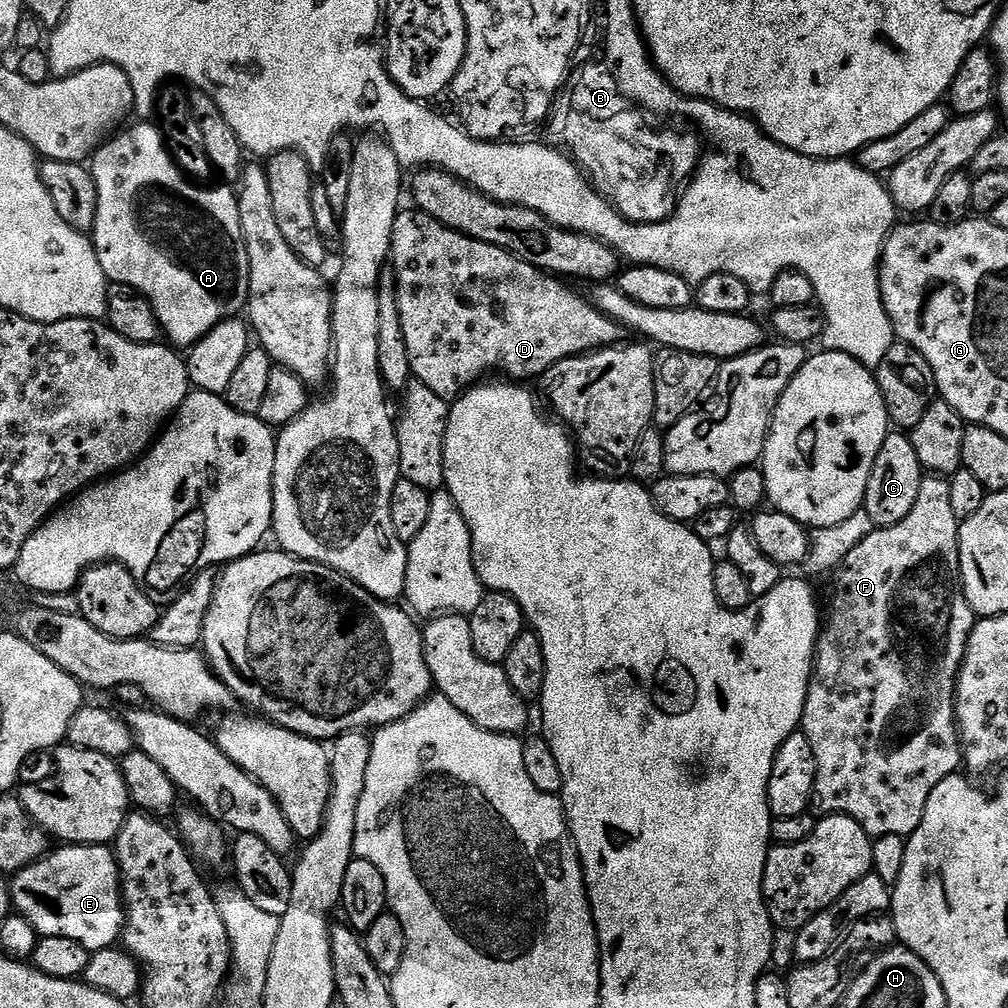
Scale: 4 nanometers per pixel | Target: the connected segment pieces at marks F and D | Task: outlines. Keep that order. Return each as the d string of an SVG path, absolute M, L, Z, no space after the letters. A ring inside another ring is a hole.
M935 474L925 475L918 502L914 502L914 510L889 528L876 528L875 531L859 542L845 560L835 569L832 580L832 605L826 608L826 619L820 629L820 639L816 641L816 662L812 666L812 681L808 683L808 693L804 703L802 731L810 738L810 746L814 746L816 759L816 785L812 791L813 813L821 817L849 816L866 830L873 838L877 836L912 835L922 822L922 814L926 814L926 801L938 782L947 776L957 775L962 764L960 733L956 726L956 679L966 654L968 639L978 619L970 602L966 602L964 584L960 581L960 526L954 509L950 506L950 486L947 479Z
M402 210L394 218L394 234L392 235L392 251L390 253L390 271L396 279L396 293L398 294L398 314L402 318L402 335L406 337L406 354L410 354L410 370L413 377L426 385L438 398L452 402L464 395L469 388L481 383L487 372L501 372L501 377L512 382L535 381L550 366L562 362L571 356L582 356L585 352L594 352L598 348L610 348L625 339L626 329L618 322L614 322L606 314L602 314L587 295L579 296L571 283L557 278L542 269L534 267L530 262L510 254L505 248L475 240L461 232L447 228L442 222L425 216L419 210Z

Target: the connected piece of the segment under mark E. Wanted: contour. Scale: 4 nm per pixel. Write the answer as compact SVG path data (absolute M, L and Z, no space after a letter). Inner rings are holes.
M73 844L49 851L15 873L10 880L12 907L36 931L40 938L61 936L78 942L90 954L113 947L124 931L124 900L120 891L120 868L116 865L116 853L102 844Z

